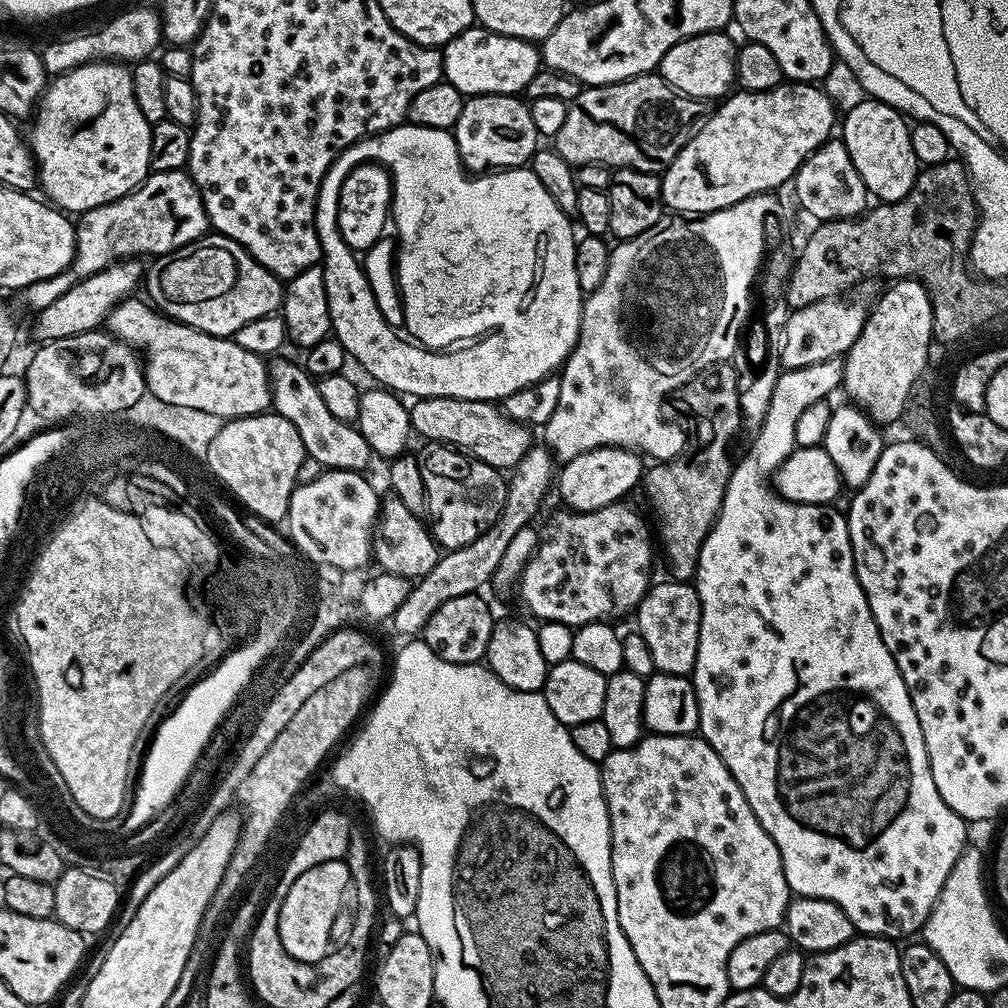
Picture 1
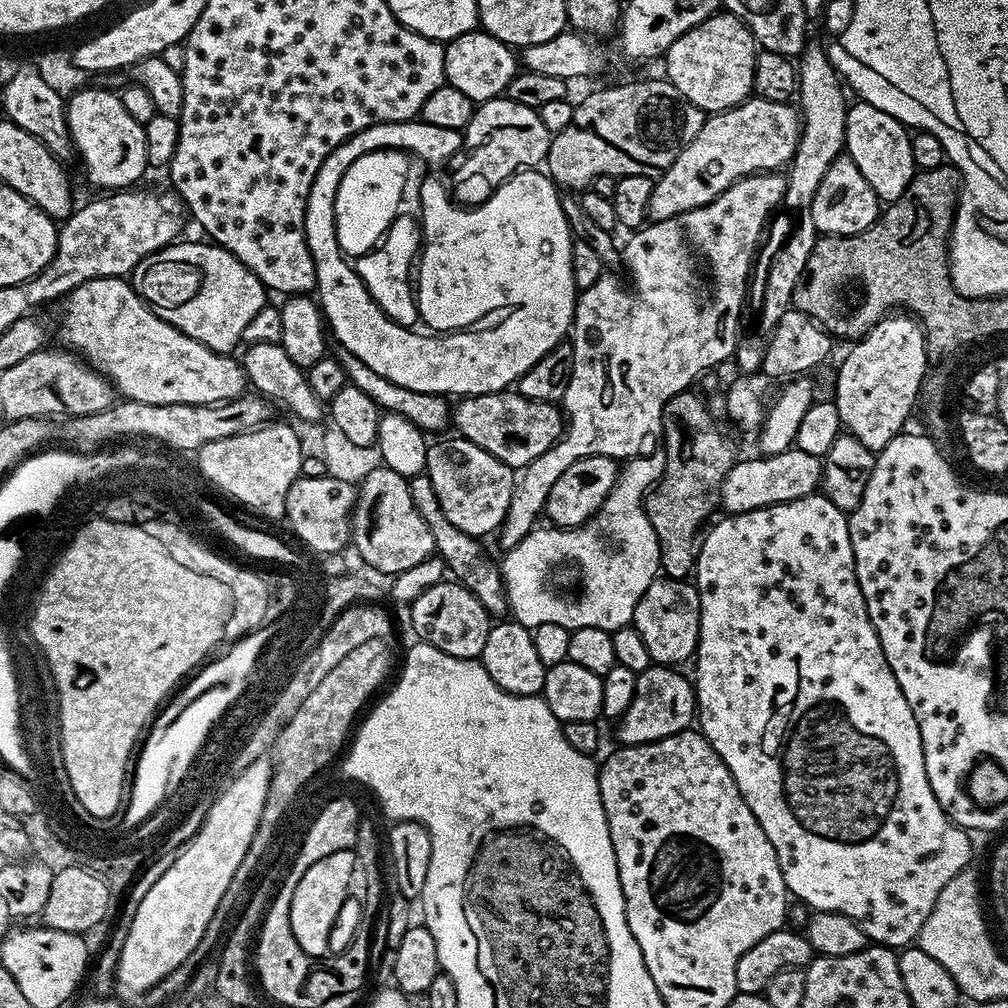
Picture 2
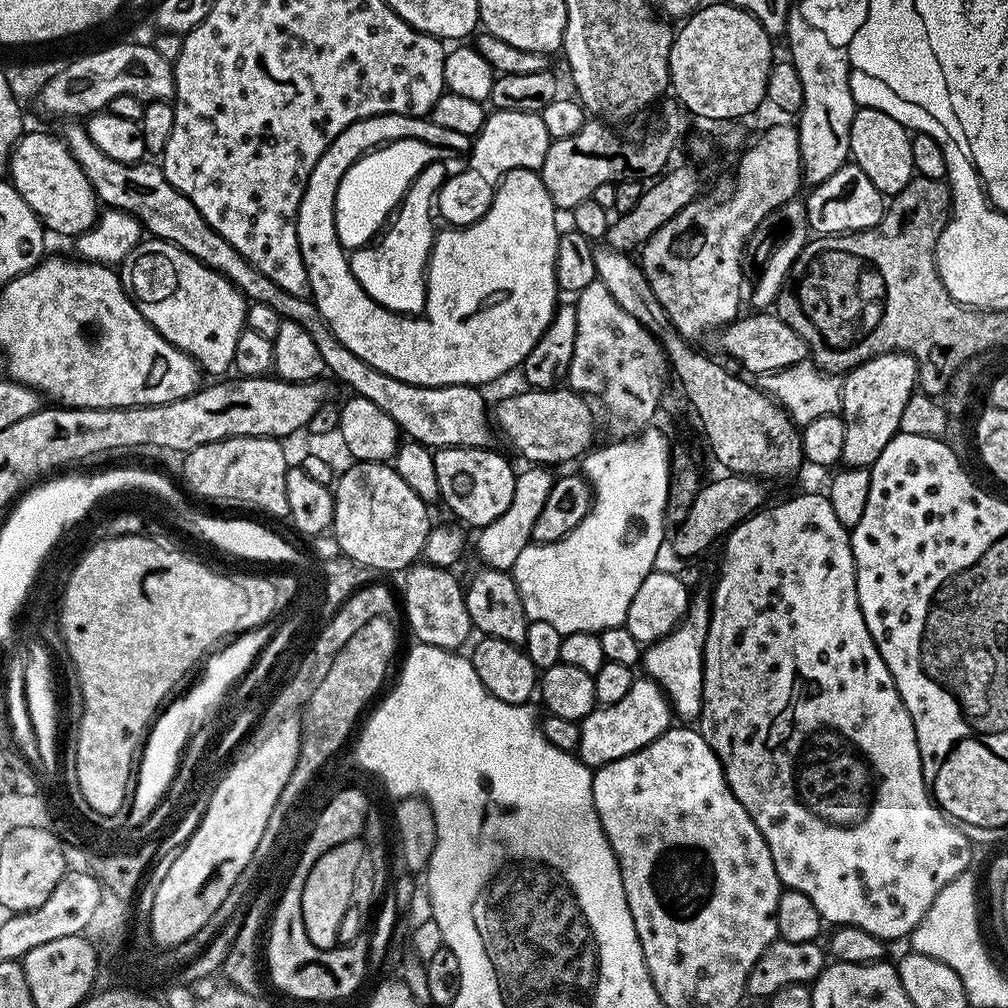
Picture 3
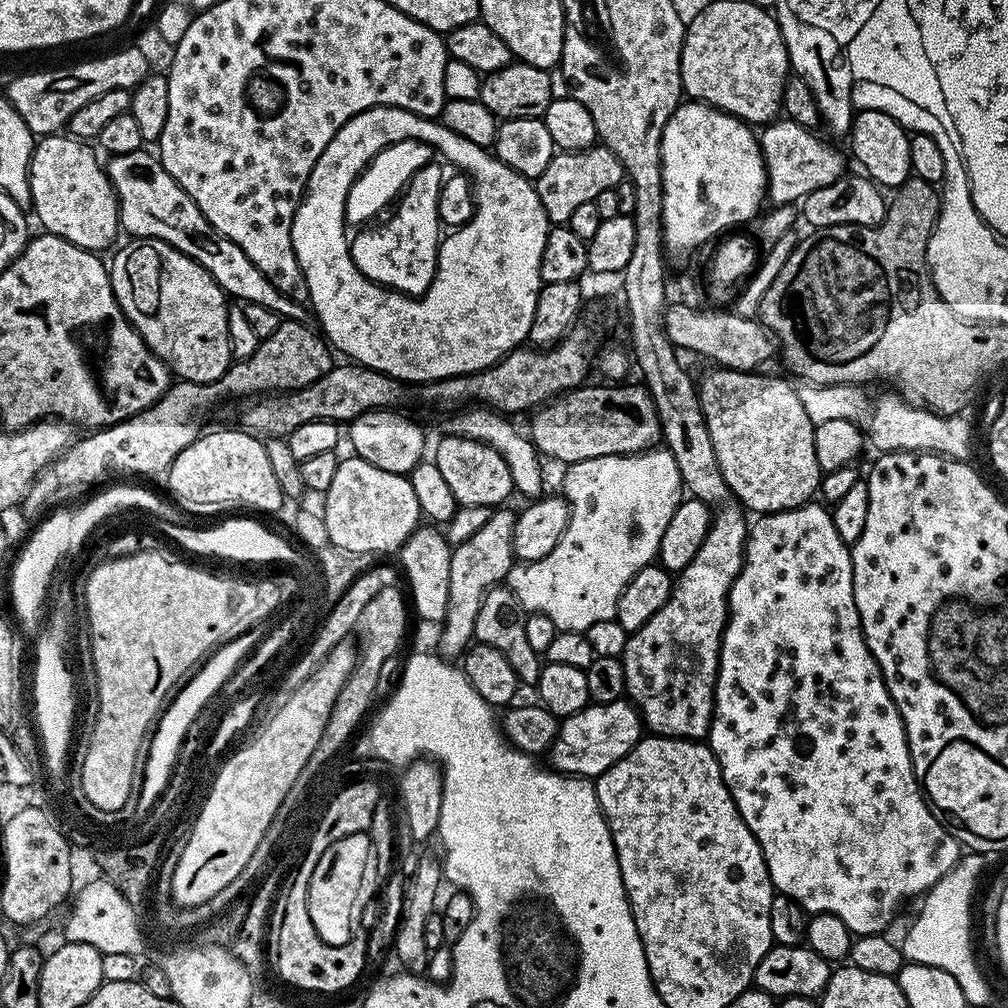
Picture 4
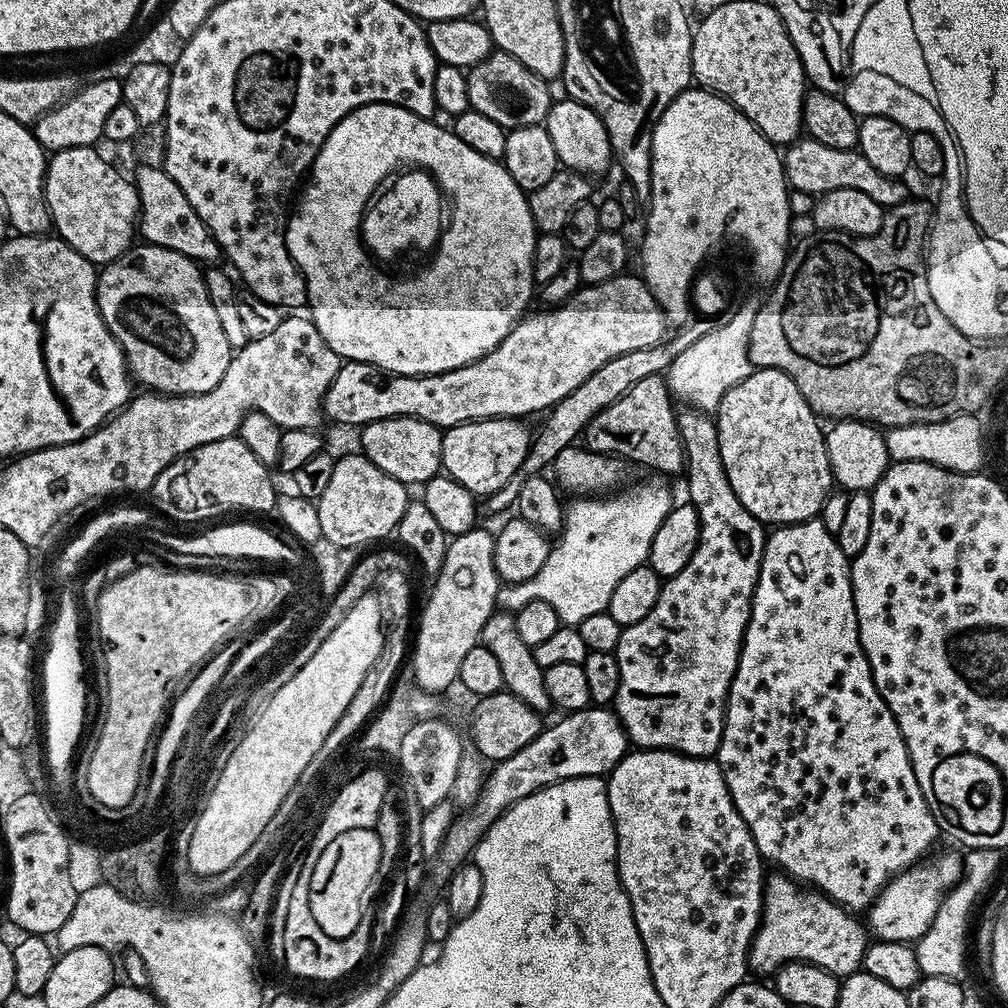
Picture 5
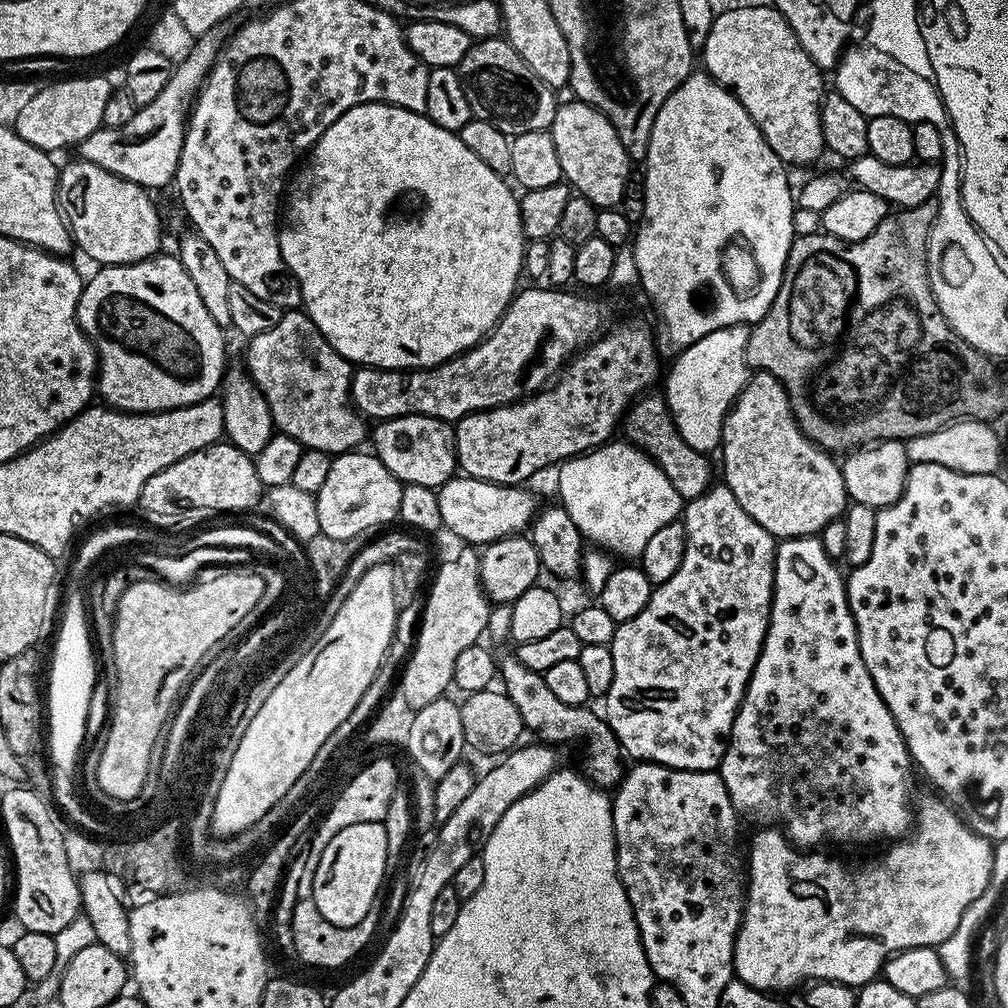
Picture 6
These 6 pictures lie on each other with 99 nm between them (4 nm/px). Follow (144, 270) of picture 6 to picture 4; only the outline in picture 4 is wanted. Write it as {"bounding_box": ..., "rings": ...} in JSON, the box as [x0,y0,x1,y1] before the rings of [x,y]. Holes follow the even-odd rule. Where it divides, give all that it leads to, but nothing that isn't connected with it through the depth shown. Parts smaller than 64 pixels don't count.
{"bounding_box":[110,238,233,384],"rings":[[[132,238],[110,260],[114,298],[122,314],[173,377],[213,384],[233,363],[228,337],[229,297],[202,266],[161,240]]]}

